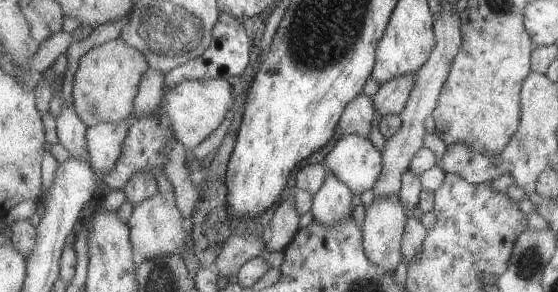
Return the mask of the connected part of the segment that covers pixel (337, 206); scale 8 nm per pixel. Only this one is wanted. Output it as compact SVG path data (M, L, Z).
M330 171L327 181L317 194L314 195L312 216L317 222L335 226L345 220L353 212L353 190Z

